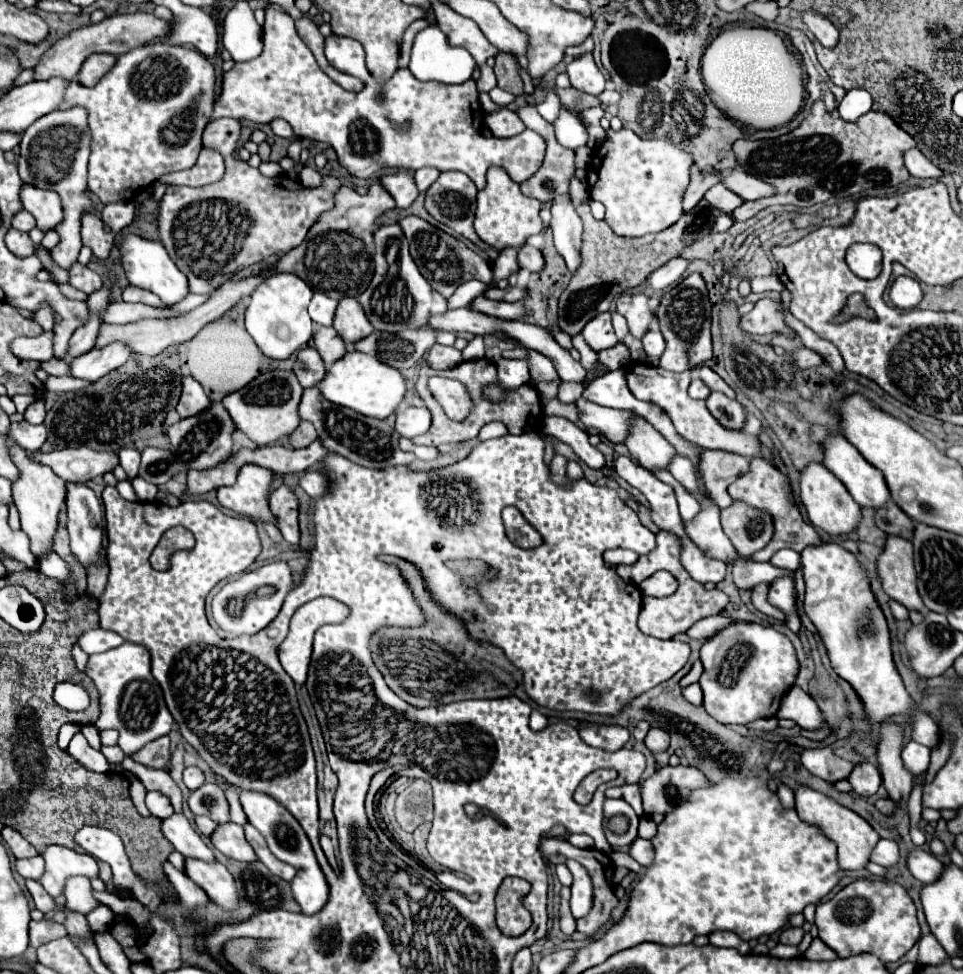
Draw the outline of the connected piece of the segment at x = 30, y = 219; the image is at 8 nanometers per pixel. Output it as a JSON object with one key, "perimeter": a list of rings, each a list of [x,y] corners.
{"perimeter":[[[20,211],[14,221],[12,221],[12,227],[18,229],[18,231],[30,231],[36,227],[36,221],[34,221],[34,215],[28,213],[28,211]]]}

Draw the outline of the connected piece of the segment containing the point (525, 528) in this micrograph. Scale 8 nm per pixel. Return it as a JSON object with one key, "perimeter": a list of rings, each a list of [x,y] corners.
{"perimeter":[[[504,509],[502,519],[506,525],[508,539],[514,545],[530,549],[530,547],[538,547],[542,543],[540,533],[532,525],[528,525],[528,521],[522,517],[522,513],[518,509]]]}

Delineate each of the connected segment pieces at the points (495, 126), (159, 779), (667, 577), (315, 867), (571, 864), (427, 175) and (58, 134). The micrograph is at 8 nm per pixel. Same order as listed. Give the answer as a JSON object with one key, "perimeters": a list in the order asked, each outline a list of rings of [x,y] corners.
{"perimeters":[[[[502,107],[496,113],[488,113],[484,123],[496,137],[514,137],[526,129],[520,117],[516,117],[516,113],[508,107]]],[[[126,757],[122,761],[122,769],[134,773],[142,781],[146,791],[160,791],[160,793],[164,793],[172,801],[174,813],[182,813],[182,793],[180,793],[178,785],[172,781],[172,777],[168,775],[168,771],[142,767],[136,761],[132,761],[130,757]]],[[[660,570],[650,575],[644,583],[640,583],[640,589],[644,595],[650,595],[650,597],[668,597],[677,590],[677,585],[677,580],[672,573]]],[[[242,791],[240,793],[240,803],[244,807],[244,813],[248,817],[248,821],[264,835],[270,851],[280,859],[286,861],[288,865],[292,865],[296,869],[296,877],[290,881],[292,885],[292,893],[294,899],[298,901],[298,905],[302,907],[302,913],[306,915],[316,915],[318,909],[322,909],[330,897],[330,885],[316,861],[316,855],[312,851],[312,845],[306,837],[306,833],[302,831],[300,823],[290,815],[288,809],[284,809],[278,801],[274,801],[270,795],[262,795],[256,791]]],[[[568,859],[566,861],[572,877],[574,877],[574,883],[572,883],[572,899],[570,899],[570,909],[572,909],[572,915],[576,919],[580,917],[586,917],[588,911],[592,909],[592,903],[594,903],[594,891],[592,891],[592,879],[588,875],[588,871],[578,863],[578,861],[572,861]]],[[[424,167],[424,169],[414,171],[414,181],[416,181],[418,191],[424,193],[438,179],[438,175],[440,175],[440,171],[438,169],[430,169],[430,167]]],[[[74,105],[66,111],[52,111],[42,115],[22,133],[22,141],[20,141],[20,159],[18,159],[20,179],[34,187],[54,189],[62,199],[64,219],[56,225],[60,243],[50,251],[54,261],[62,269],[68,269],[78,259],[78,253],[82,249],[82,239],[80,239],[82,215],[92,207],[86,187],[86,165],[90,155],[90,143],[92,143],[92,135],[88,129],[88,111],[82,105]]]]}

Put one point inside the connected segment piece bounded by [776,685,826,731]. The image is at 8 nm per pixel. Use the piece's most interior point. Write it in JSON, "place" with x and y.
{"place":[799,706]}

